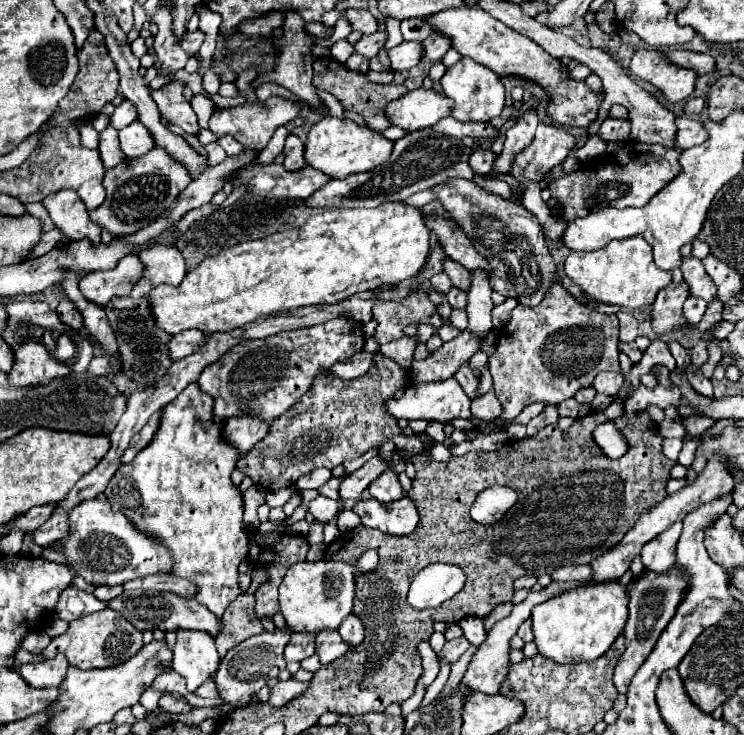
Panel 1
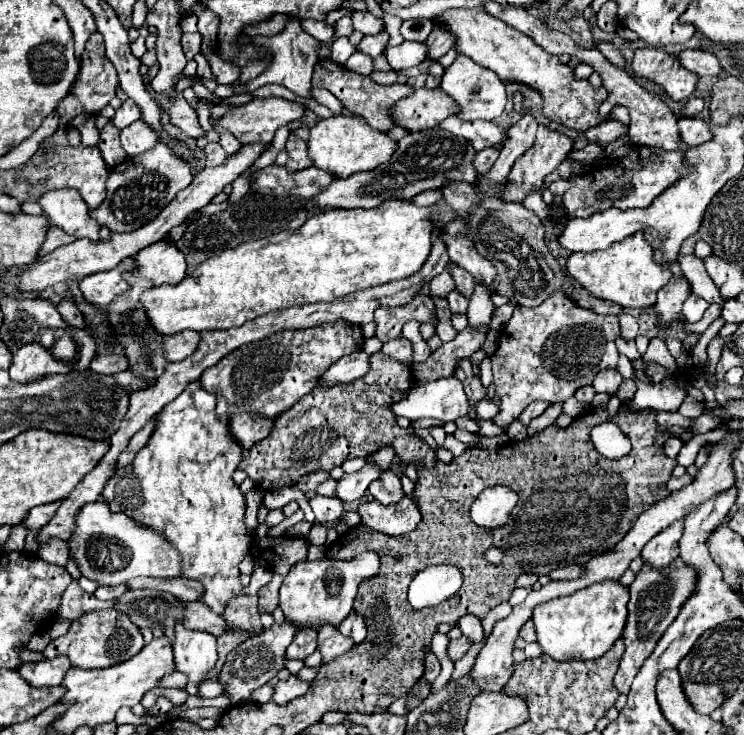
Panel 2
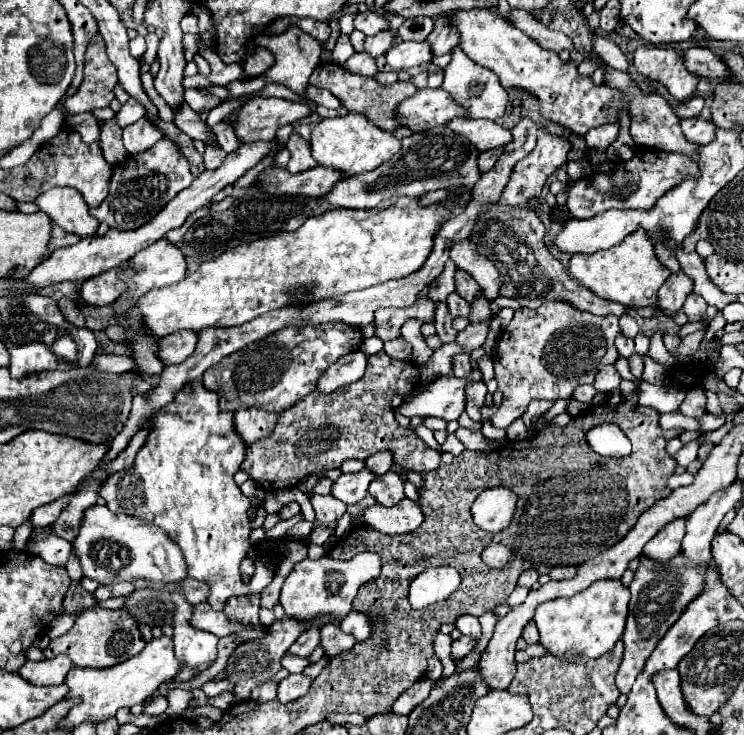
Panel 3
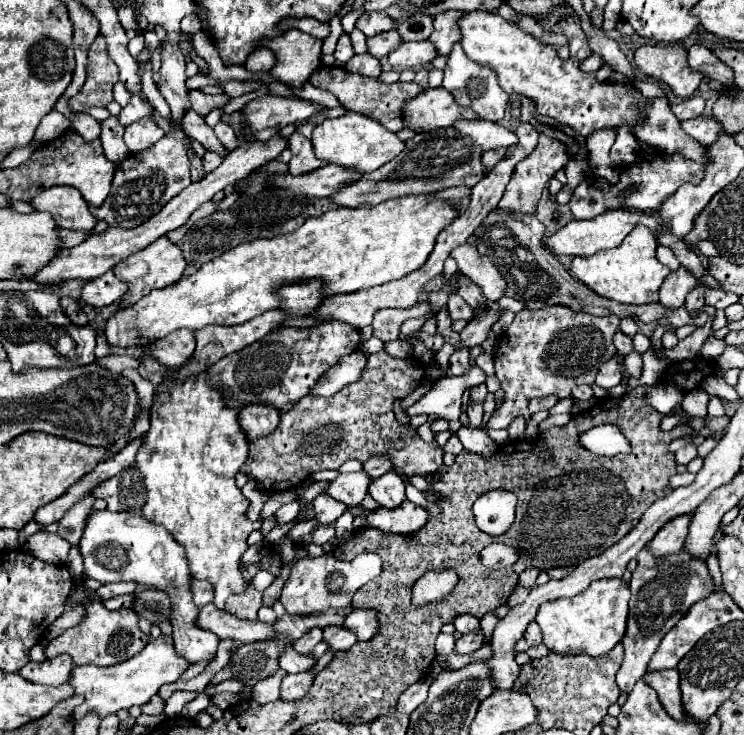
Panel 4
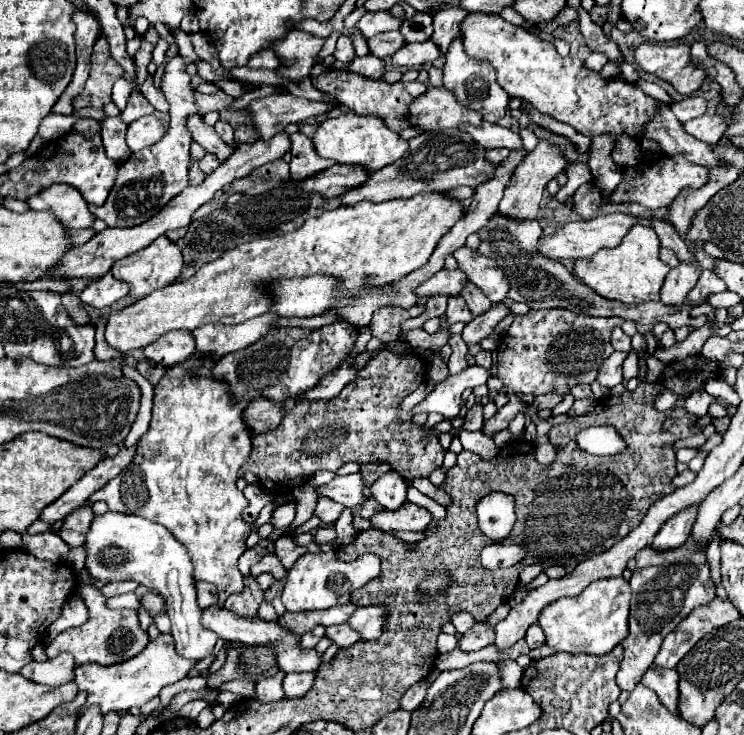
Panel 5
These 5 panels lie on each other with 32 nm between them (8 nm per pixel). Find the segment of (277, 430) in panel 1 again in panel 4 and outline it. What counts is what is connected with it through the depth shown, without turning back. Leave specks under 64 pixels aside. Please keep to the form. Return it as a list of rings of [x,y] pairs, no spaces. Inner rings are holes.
[[[380,350],[376,354],[368,356],[368,362],[364,366],[364,372],[360,380],[354,384],[344,386],[336,396],[332,398],[320,398],[320,396],[304,396],[304,400],[296,402],[294,408],[288,412],[282,412],[278,428],[268,434],[260,436],[250,442],[250,456],[244,464],[244,472],[252,474],[254,480],[266,490],[266,492],[286,492],[298,488],[304,480],[308,480],[318,470],[338,470],[346,460],[358,460],[366,462],[372,456],[390,456],[392,466],[398,470],[398,474],[410,478],[410,476],[430,476],[440,470],[444,450],[432,442],[424,442],[416,428],[410,424],[400,424],[394,416],[394,402],[408,396],[412,390],[418,388],[418,384],[424,378],[424,364],[416,362],[414,356],[408,358],[394,358],[388,352]]]

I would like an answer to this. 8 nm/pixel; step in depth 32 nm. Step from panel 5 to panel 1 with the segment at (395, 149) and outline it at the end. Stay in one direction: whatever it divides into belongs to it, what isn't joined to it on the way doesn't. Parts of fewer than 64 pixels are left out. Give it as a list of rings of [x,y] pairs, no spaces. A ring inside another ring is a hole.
[[[326,116],[314,124],[306,140],[306,160],[312,168],[328,174],[330,178],[346,178],[356,172],[370,172],[372,168],[384,164],[392,154],[394,142],[382,134],[370,130],[368,126],[358,126],[350,118]]]

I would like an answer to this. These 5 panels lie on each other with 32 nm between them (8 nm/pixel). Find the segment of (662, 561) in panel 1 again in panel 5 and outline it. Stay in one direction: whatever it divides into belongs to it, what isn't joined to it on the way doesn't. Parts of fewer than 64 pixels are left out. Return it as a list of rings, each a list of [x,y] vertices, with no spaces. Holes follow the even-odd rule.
[[[698,504],[686,508],[684,512],[678,512],[676,516],[672,516],[672,520],[666,520],[660,532],[654,536],[652,546],[658,550],[670,550],[684,544],[688,532],[692,532],[692,524],[696,522],[696,512],[698,512]]]

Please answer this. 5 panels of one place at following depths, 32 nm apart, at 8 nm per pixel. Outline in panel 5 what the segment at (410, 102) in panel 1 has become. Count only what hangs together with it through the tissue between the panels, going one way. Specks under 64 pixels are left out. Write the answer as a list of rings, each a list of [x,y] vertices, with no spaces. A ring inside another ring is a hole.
[[[428,88],[418,100],[412,102],[408,120],[420,130],[440,130],[440,128],[462,128],[462,126],[482,126],[482,116],[468,106],[458,104],[456,96],[448,88]]]

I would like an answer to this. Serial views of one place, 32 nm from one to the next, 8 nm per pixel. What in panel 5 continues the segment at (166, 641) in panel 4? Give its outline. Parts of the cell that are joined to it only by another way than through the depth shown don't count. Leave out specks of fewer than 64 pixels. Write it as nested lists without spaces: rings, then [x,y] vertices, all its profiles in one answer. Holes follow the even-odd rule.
[[[160,634],[156,640],[150,640],[150,644],[144,648],[144,652],[140,652],[140,656],[134,656],[132,660],[126,660],[126,662],[120,662],[120,664],[114,664],[114,666],[100,666],[100,664],[82,664],[76,668],[76,678],[74,682],[78,684],[78,690],[82,692],[88,692],[88,700],[84,704],[90,706],[90,704],[98,704],[102,714],[108,714],[108,712],[120,712],[120,710],[130,710],[132,706],[142,706],[144,702],[148,702],[150,698],[158,696],[160,690],[164,686],[170,686],[182,678],[188,676],[188,672],[198,664],[198,660],[186,660],[182,658],[176,648],[174,648],[174,640],[170,634]]]

